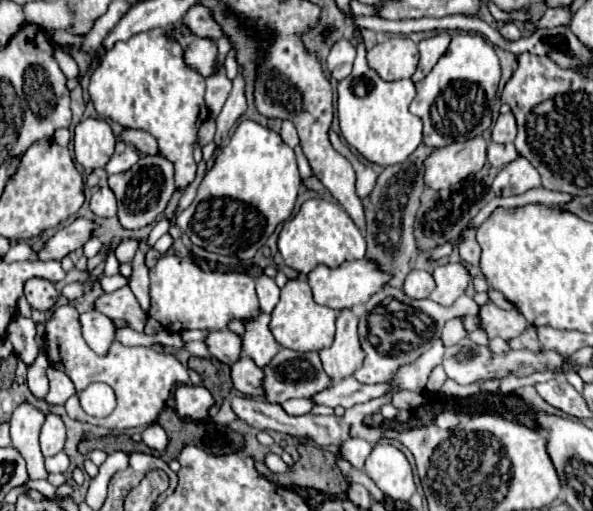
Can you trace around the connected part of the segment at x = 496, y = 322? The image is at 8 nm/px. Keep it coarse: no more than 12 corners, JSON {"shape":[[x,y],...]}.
{"shape":[[494,303],[478,311],[488,339],[510,341],[528,329],[520,311],[504,311]]}

